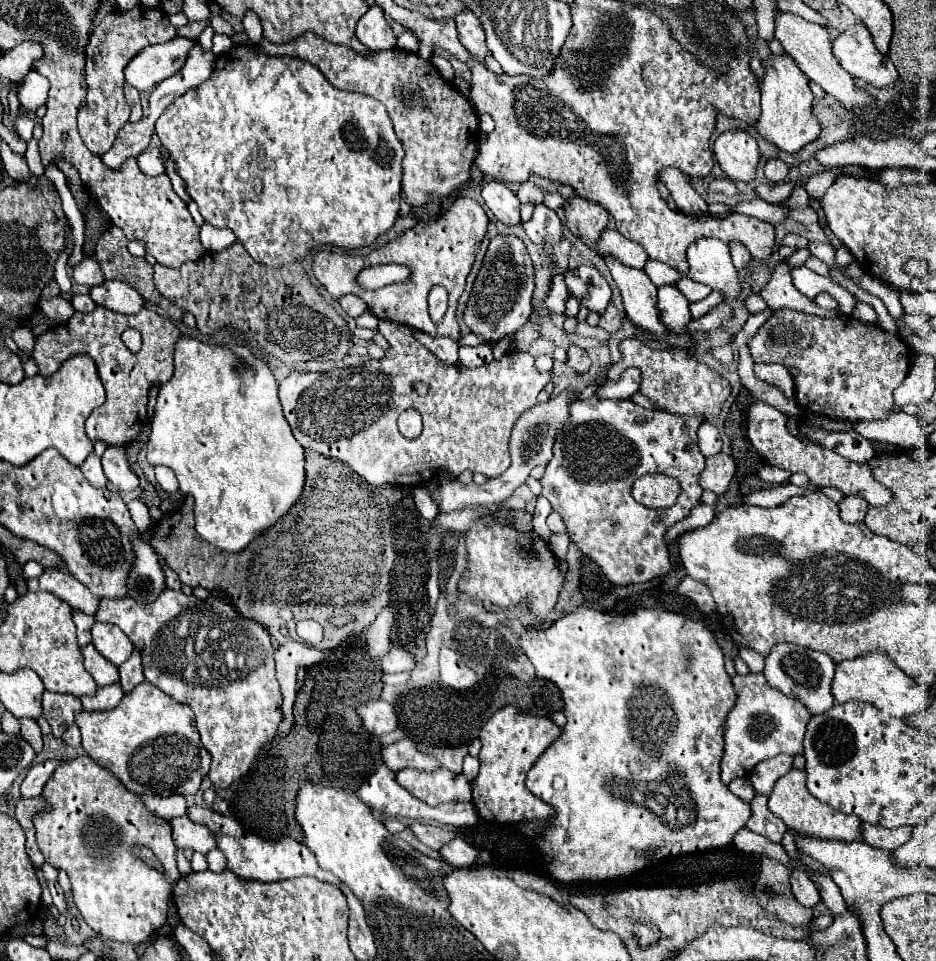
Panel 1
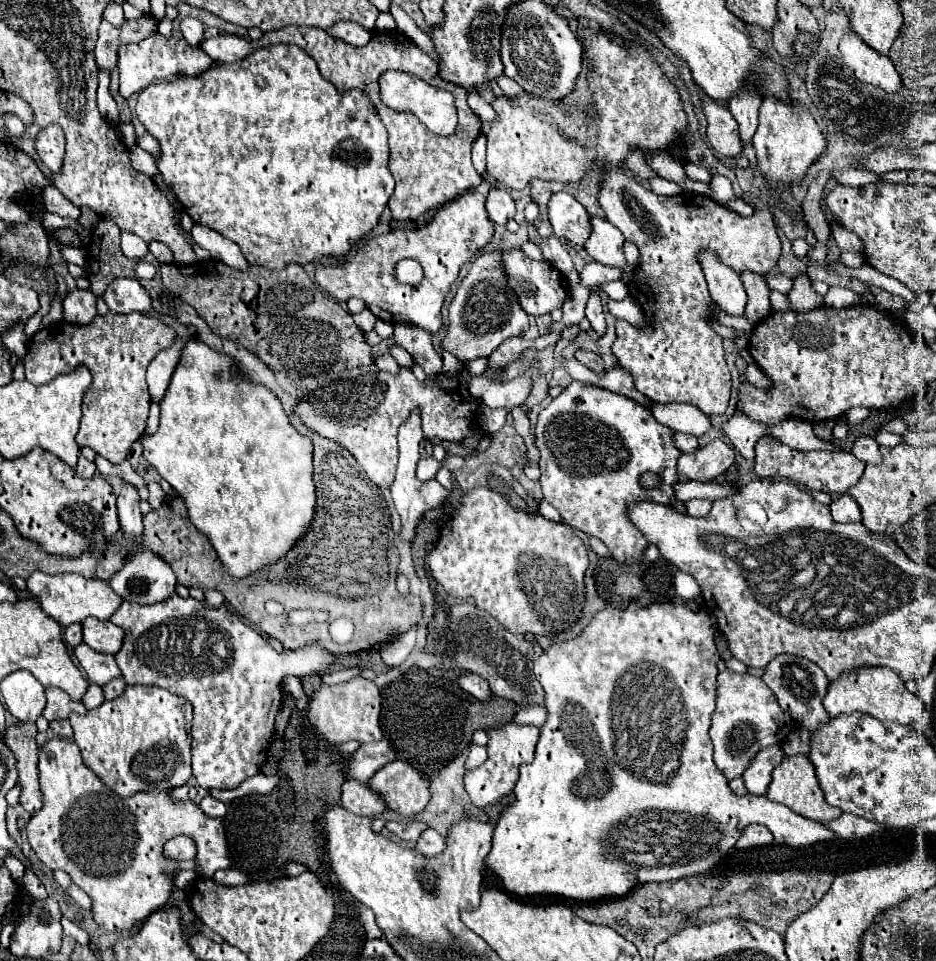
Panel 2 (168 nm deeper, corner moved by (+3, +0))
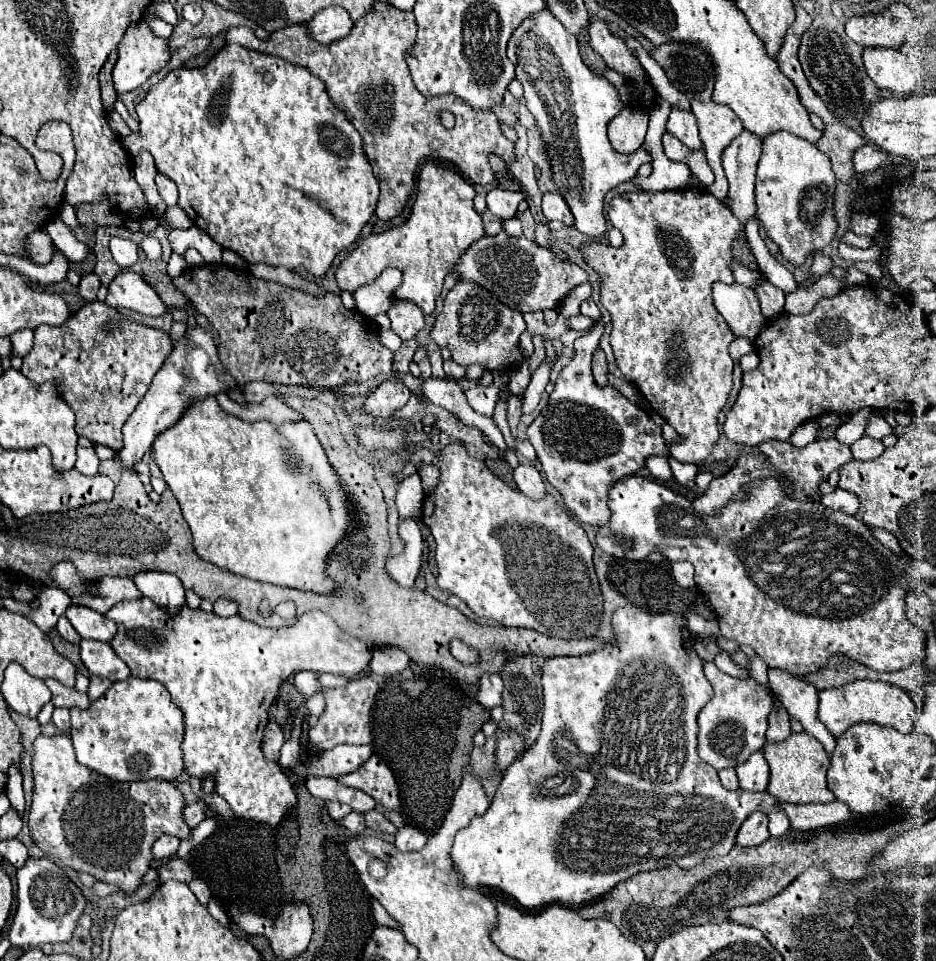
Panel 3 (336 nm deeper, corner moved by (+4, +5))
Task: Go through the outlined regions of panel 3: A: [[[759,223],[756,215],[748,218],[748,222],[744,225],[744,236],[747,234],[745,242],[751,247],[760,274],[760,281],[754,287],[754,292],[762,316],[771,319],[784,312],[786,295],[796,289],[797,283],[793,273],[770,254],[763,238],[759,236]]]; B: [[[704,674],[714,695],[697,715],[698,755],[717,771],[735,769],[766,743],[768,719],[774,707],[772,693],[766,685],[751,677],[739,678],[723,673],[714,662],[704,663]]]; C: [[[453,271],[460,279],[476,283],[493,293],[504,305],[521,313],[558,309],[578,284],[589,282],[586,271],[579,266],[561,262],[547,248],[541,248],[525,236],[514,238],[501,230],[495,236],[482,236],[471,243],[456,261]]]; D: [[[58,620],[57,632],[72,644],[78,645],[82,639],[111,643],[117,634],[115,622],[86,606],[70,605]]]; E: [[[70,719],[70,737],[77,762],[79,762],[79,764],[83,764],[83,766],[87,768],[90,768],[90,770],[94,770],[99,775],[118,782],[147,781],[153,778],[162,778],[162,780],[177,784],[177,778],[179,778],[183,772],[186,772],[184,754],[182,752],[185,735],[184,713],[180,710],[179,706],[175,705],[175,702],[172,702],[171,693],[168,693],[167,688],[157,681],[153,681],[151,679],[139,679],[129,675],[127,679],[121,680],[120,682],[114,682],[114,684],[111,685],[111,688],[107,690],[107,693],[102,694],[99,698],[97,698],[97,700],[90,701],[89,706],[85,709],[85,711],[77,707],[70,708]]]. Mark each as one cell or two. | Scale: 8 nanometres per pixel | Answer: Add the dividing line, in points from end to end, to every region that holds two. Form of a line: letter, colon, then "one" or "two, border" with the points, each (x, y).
A: two, border (760, 275), (778, 287), (785, 295)
B: one
C: one
D: two, border (63, 615), (72, 627), (81, 639)
E: one

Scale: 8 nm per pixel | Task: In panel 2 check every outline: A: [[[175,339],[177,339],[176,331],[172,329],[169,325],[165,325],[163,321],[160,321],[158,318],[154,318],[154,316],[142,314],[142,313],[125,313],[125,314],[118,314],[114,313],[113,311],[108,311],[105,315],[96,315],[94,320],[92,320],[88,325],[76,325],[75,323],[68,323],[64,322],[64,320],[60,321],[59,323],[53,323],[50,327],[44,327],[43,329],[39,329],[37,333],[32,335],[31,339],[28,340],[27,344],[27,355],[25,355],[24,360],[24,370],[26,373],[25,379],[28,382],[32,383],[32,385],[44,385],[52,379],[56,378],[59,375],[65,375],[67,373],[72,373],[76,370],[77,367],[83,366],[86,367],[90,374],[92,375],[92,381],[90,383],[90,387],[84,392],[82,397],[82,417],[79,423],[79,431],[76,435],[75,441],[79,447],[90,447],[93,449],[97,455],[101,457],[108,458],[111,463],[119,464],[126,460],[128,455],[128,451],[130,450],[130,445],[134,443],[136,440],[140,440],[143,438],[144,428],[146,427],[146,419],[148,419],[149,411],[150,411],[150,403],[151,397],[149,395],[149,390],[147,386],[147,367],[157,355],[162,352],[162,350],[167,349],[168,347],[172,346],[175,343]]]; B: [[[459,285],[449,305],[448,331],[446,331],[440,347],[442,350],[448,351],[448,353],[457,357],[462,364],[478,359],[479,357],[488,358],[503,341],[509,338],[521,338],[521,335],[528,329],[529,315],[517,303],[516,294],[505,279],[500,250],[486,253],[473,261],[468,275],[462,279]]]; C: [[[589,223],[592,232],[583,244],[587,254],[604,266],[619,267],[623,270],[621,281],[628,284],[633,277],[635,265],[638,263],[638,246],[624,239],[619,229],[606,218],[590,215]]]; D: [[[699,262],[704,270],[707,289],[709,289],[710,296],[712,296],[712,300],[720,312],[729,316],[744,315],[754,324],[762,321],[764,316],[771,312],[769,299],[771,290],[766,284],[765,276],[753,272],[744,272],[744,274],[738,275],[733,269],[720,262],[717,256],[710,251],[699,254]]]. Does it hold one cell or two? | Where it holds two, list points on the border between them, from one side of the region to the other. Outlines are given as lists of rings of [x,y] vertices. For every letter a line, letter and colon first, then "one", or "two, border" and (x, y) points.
A: one
B: one
C: two, border (625, 240), (622, 243), (623, 257), (630, 265), (634, 266)
D: two, border (741, 275), (740, 280), (747, 296), (744, 314)

